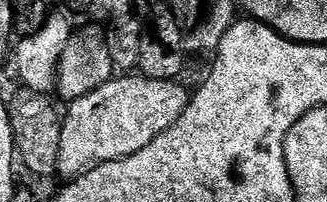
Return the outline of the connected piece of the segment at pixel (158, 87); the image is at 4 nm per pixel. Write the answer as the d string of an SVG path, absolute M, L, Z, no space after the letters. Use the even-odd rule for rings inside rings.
M124 73L106 85L71 100L62 115L57 172L64 177L83 175L92 167L146 149L154 137L166 133L188 108L190 91L175 79L148 79L142 73Z

